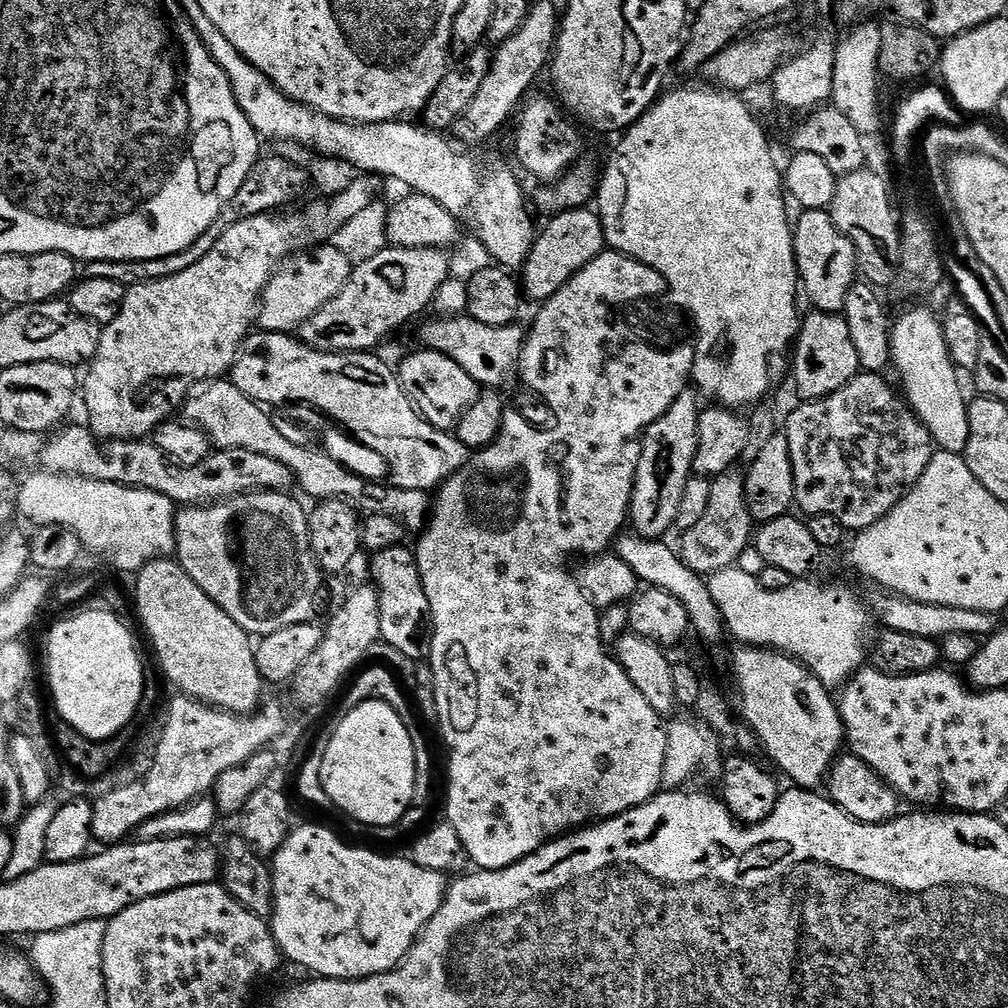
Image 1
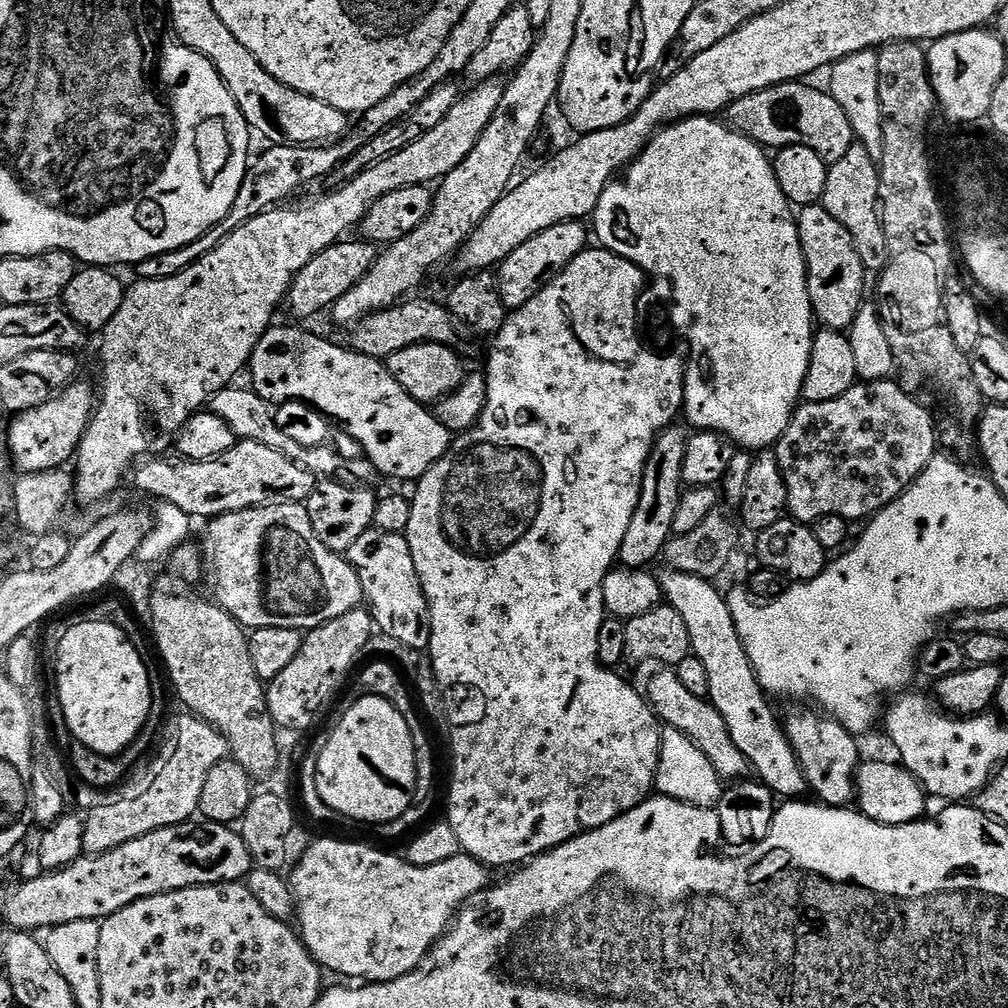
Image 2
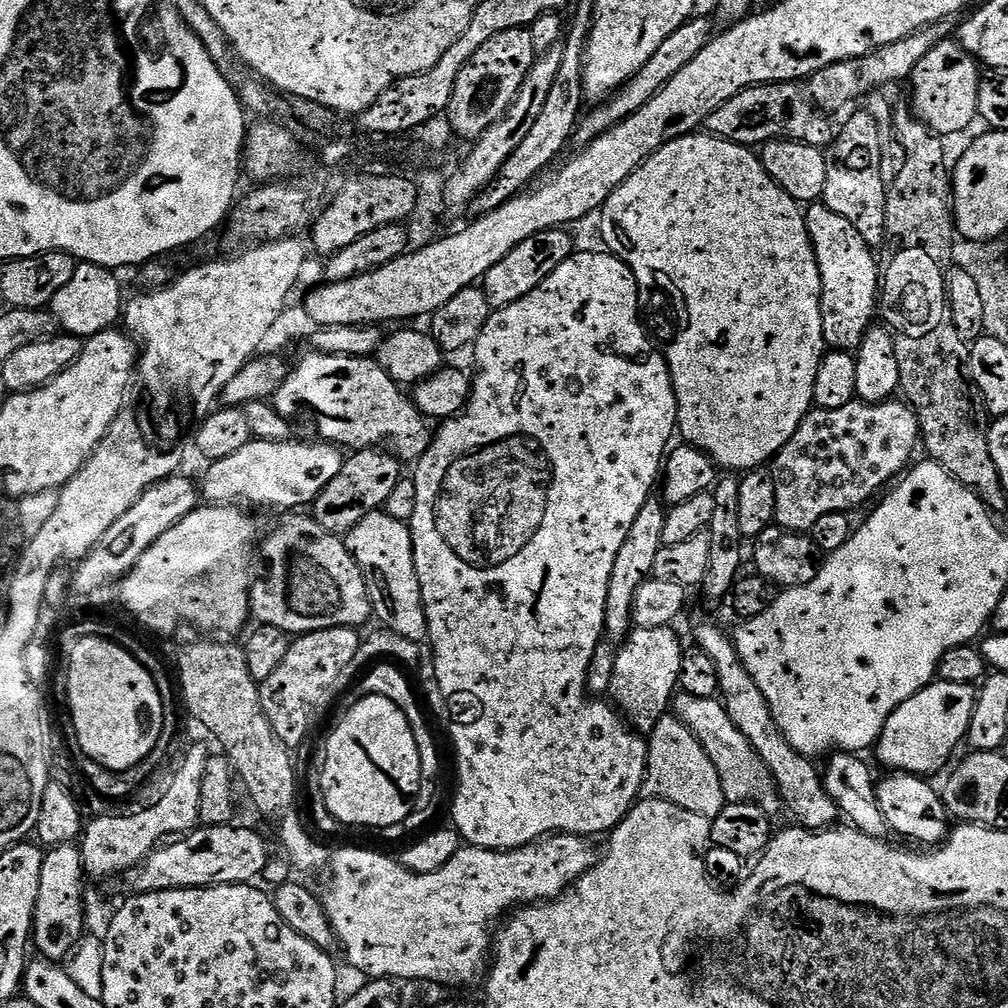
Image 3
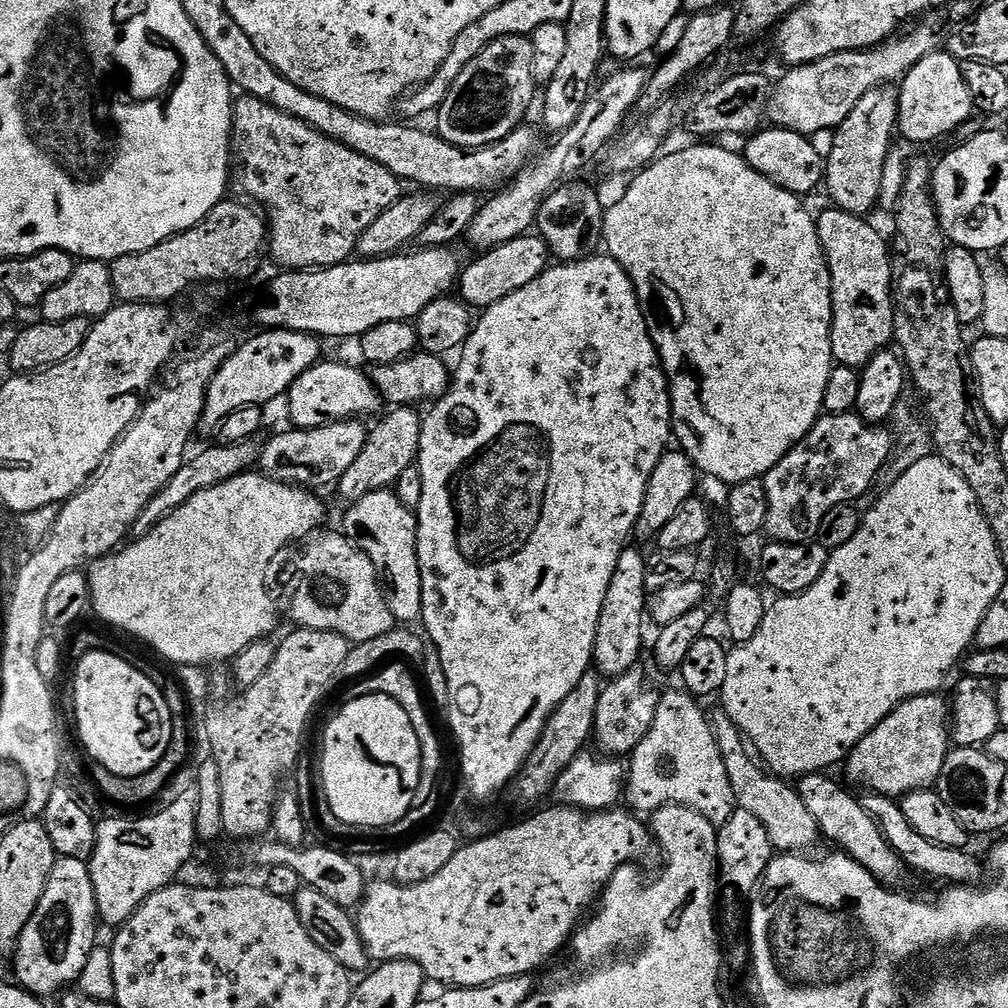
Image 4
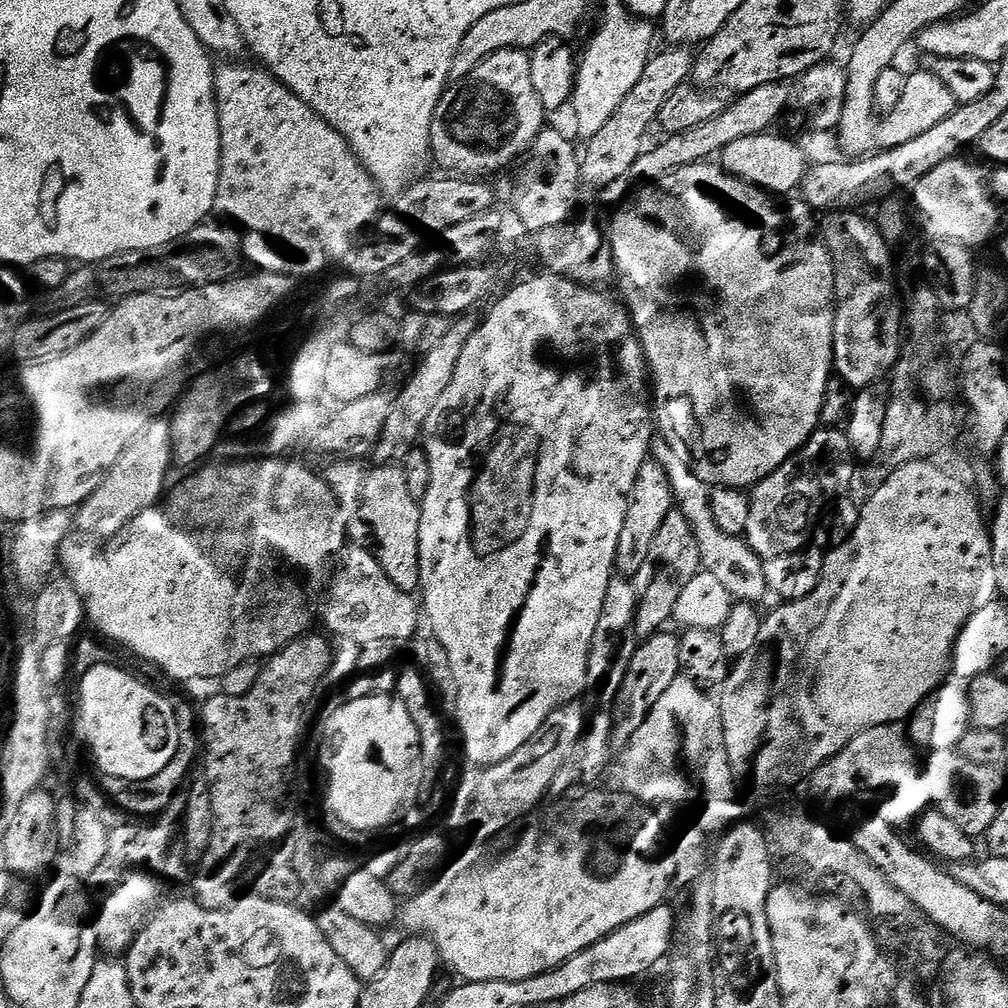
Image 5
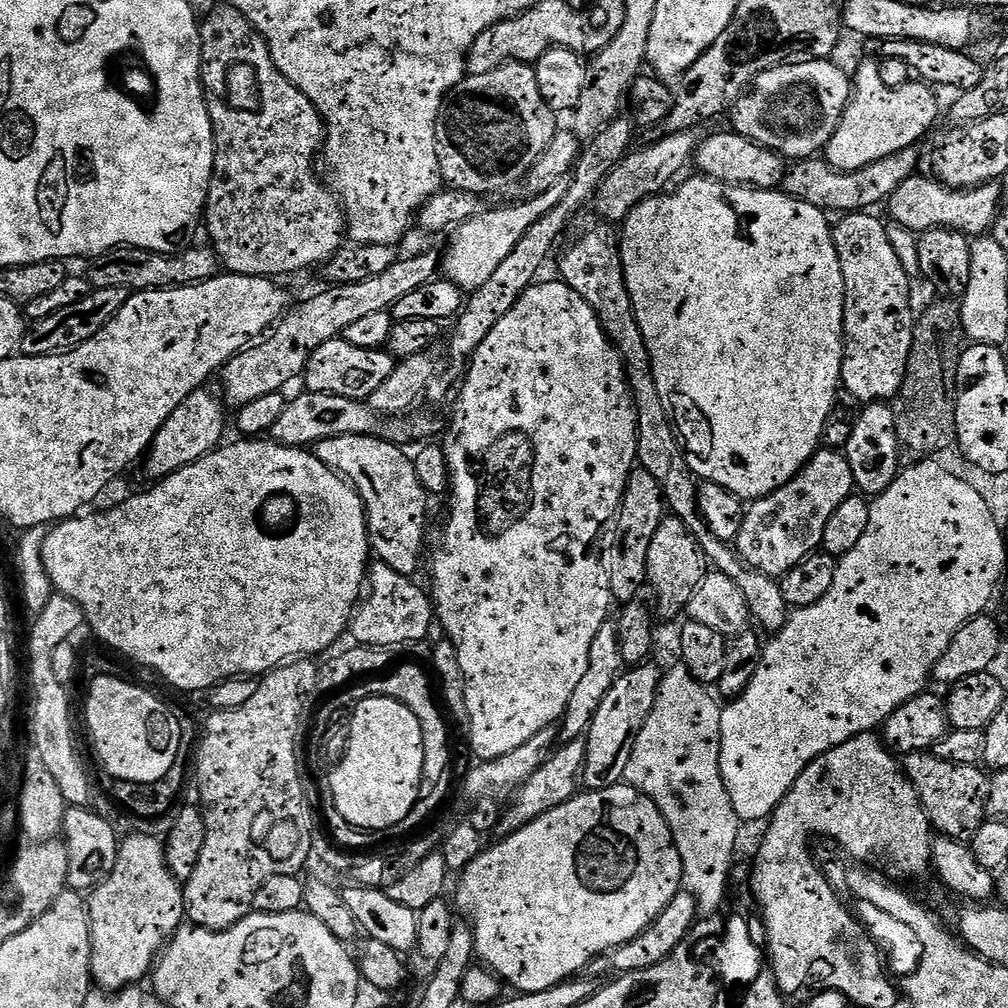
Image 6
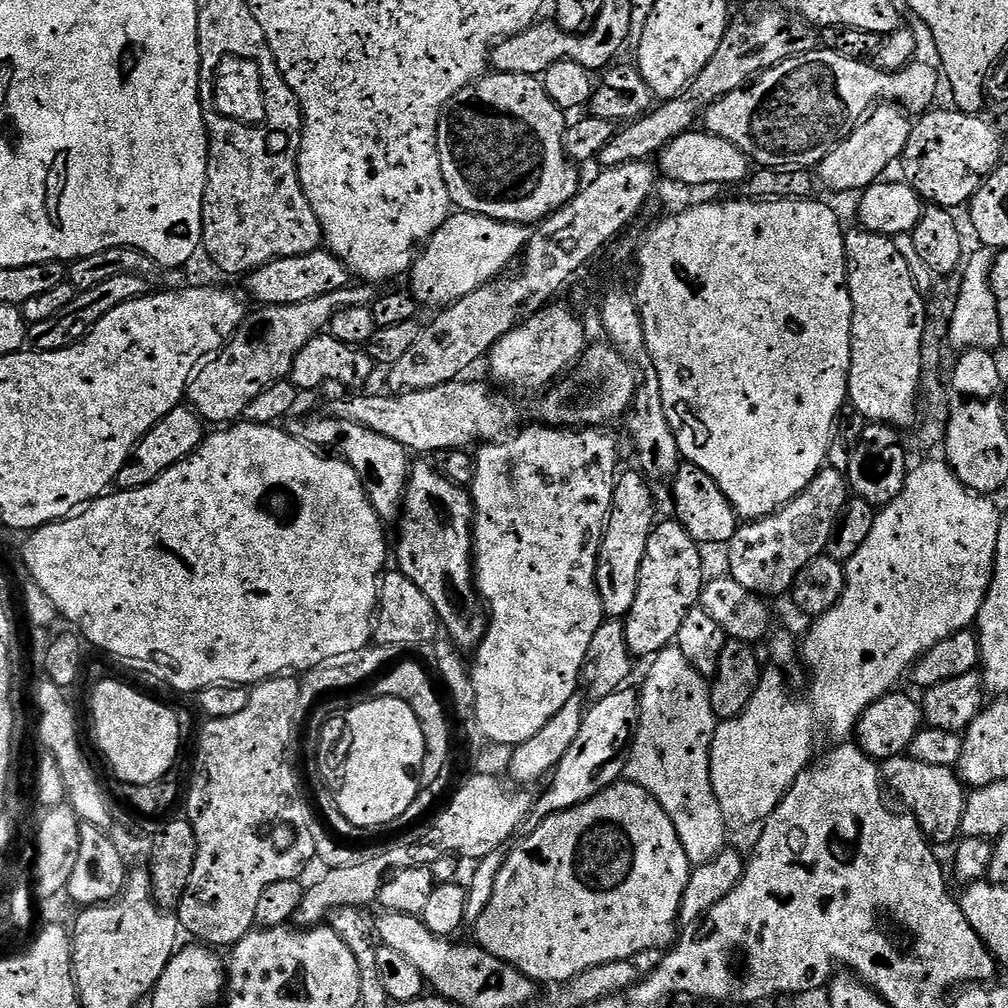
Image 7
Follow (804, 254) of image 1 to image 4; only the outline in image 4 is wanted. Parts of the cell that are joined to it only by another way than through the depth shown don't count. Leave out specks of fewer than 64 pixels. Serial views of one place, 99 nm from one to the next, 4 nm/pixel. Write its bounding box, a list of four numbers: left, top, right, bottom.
[816,207,896,370]

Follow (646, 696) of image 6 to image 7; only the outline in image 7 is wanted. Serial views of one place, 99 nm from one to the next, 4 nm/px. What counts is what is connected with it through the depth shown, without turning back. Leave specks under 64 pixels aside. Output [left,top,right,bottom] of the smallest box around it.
[527,687,640,828]

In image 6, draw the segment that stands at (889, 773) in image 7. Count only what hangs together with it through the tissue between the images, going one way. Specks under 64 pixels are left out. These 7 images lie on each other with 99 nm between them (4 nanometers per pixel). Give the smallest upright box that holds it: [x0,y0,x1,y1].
[902,751,989,841]

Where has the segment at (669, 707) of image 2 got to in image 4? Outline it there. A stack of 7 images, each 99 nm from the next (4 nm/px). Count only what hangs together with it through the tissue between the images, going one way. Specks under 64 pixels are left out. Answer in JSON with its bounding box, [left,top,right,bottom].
[711,710,821,854]

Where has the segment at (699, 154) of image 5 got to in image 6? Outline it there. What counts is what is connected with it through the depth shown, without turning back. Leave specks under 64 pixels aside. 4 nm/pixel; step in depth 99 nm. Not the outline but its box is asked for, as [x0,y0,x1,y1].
[594,128,702,222]

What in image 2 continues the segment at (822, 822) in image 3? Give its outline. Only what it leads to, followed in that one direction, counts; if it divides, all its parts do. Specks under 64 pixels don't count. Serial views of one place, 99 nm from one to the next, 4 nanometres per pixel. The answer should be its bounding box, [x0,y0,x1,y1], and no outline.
[658,570,809,802]

